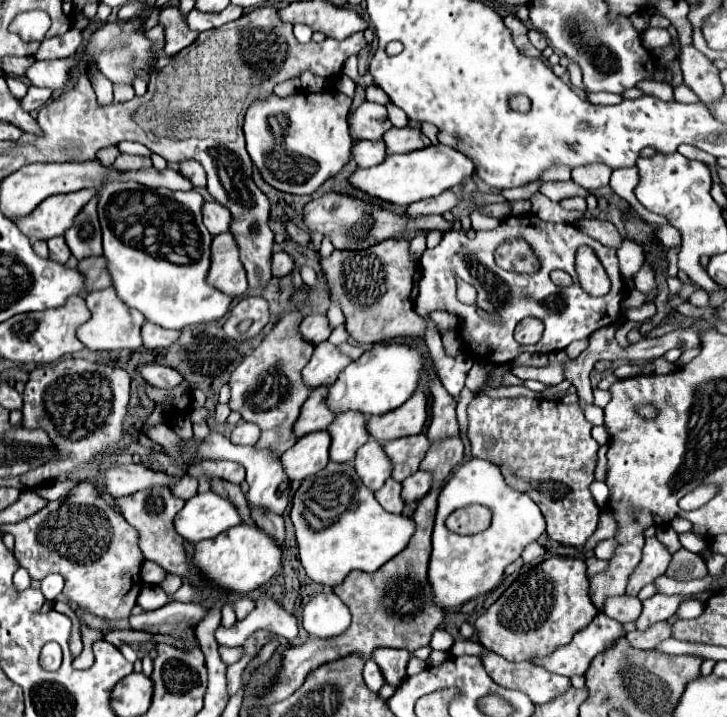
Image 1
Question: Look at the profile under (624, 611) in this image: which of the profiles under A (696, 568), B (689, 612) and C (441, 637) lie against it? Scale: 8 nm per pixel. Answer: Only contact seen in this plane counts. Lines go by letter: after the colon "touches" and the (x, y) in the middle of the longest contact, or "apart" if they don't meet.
A: apart
B: apart
C: apart

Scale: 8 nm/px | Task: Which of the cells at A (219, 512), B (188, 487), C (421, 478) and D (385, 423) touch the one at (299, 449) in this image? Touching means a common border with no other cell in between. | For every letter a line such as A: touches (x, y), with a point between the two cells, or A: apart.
A: apart
B: apart
C: apart
D: apart

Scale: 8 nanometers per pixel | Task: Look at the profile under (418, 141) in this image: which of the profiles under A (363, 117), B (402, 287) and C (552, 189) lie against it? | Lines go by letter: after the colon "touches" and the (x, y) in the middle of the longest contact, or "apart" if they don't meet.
A: touches (385, 132)
B: apart
C: apart

